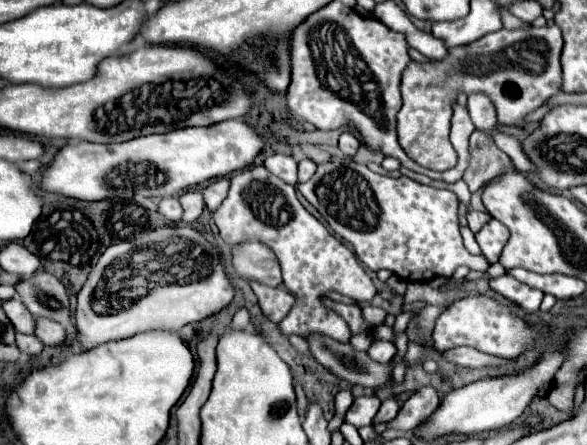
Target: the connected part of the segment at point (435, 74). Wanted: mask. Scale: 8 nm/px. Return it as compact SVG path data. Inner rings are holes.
M556 24L544 28L498 30L478 38L470 46L448 50L448 56L438 62L416 62L402 72L402 108L398 110L398 140L404 152L424 168L448 170L456 166L456 150L448 140L452 104L458 92L486 94L496 106L498 122L518 124L528 112L540 108L550 96L560 92L562 68L562 32ZM530 34L530 40L528 40Z

